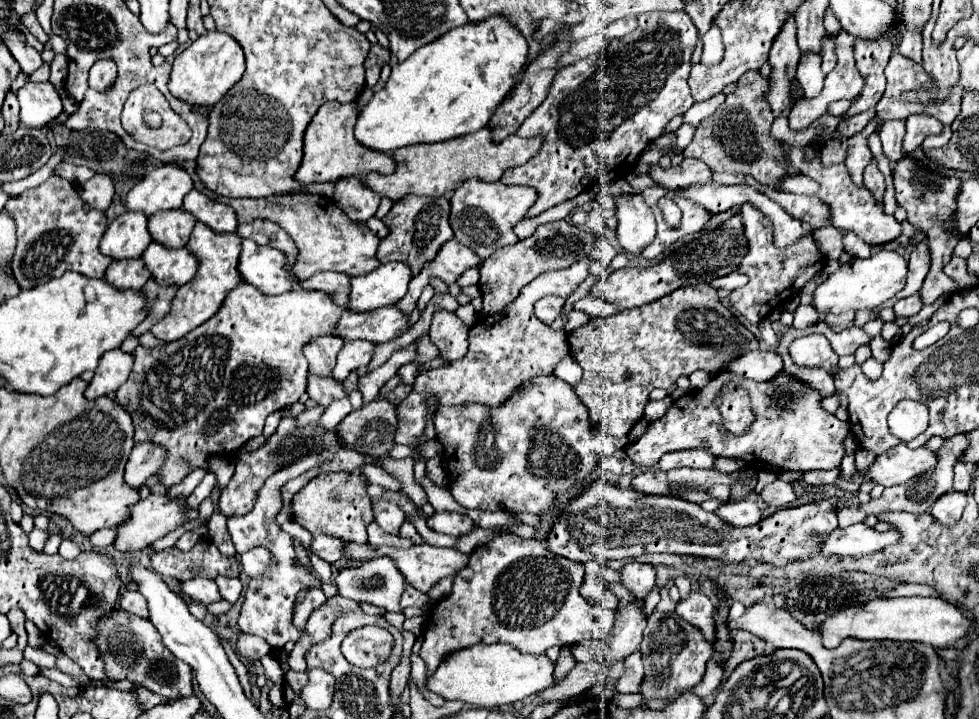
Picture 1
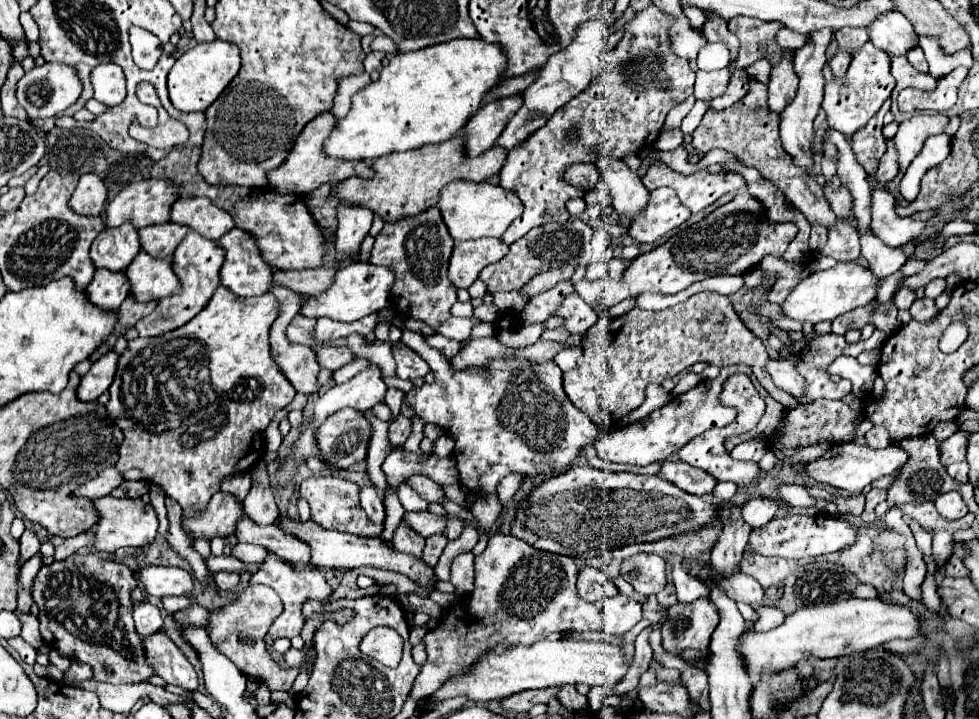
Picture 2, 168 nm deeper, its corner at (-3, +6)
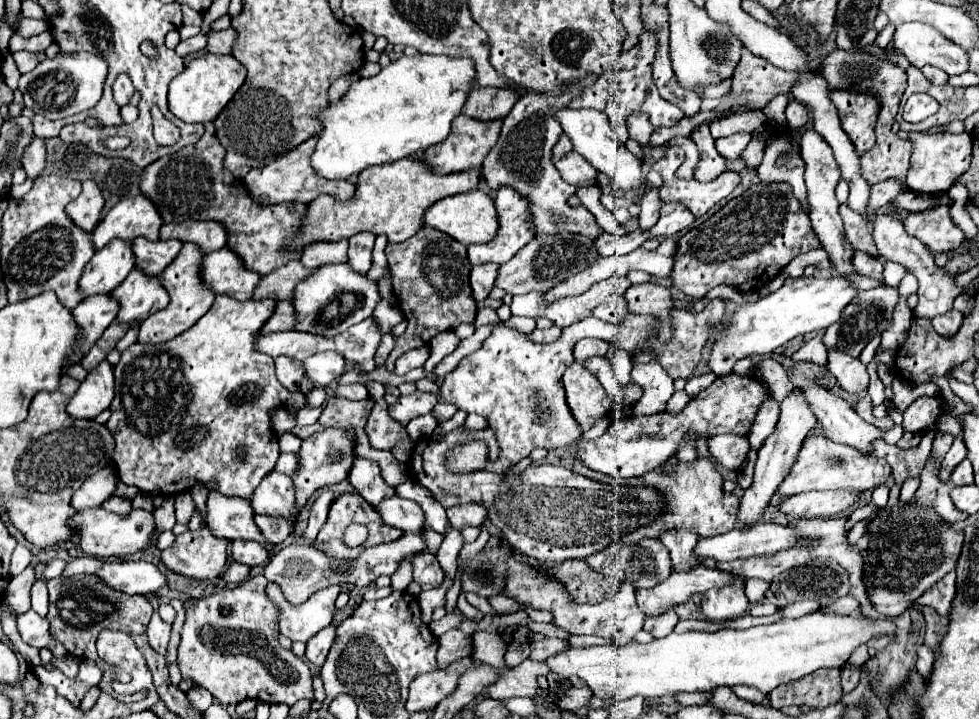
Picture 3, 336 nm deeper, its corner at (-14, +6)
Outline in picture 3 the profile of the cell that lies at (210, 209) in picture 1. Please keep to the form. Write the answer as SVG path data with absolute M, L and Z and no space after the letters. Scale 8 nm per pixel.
M184 220L180 224L164 224L160 230L160 238L178 238L182 242L194 242L202 248L202 252L214 252L226 246L226 228L222 222L214 220Z

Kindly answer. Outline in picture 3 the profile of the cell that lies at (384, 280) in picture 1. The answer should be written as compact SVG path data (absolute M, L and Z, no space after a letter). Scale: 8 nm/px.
M326 264L296 286L296 292L292 296L292 304L296 308L296 330L322 336L340 334L346 328L370 318L378 302L378 284L366 274L350 270L348 264Z

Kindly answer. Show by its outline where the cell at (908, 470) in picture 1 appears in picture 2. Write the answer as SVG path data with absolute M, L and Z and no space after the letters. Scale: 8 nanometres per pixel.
M841 444L841 446L835 446L835 450L825 452L817 460L807 462L803 466L803 472L813 482L829 484L833 488L841 488L851 494L859 494L867 484L875 482L881 476L891 474L895 468L903 466L907 460L909 460L909 454L899 446L887 446L883 450L873 450L867 446L857 446L857 444Z

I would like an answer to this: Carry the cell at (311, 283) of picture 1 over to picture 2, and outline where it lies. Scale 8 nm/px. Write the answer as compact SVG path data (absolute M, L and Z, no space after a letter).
M331 266L307 268L307 270L295 270L295 272L275 270L273 286L287 286L299 294L319 294L319 290L325 290L327 284L331 284L333 276L335 276L335 268Z

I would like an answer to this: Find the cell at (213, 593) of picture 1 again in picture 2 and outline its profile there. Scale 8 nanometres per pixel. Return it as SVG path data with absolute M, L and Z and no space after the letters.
M145 566L141 568L135 578L139 580L139 586L157 598L163 596L181 596L193 592L193 578L183 568L173 566Z

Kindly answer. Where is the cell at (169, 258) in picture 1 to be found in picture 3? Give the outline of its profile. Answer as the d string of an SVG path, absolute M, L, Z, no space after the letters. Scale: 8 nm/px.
M138 268L128 274L112 296L120 302L120 312L116 318L120 322L146 320L150 314L162 310L170 300L166 288L162 288L160 276L142 274Z

